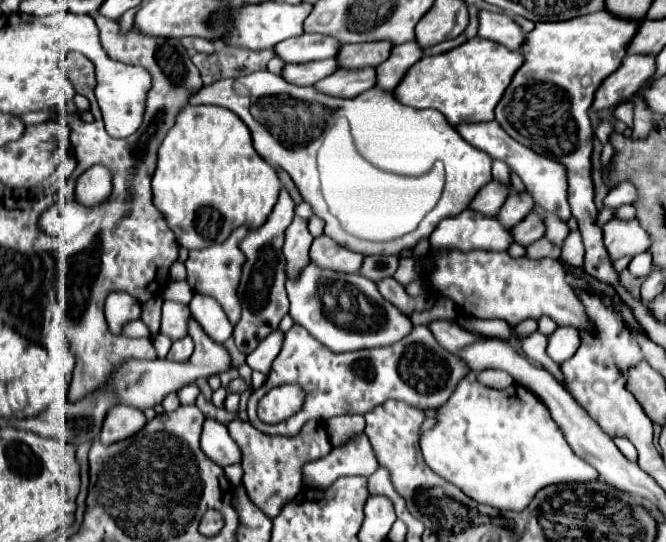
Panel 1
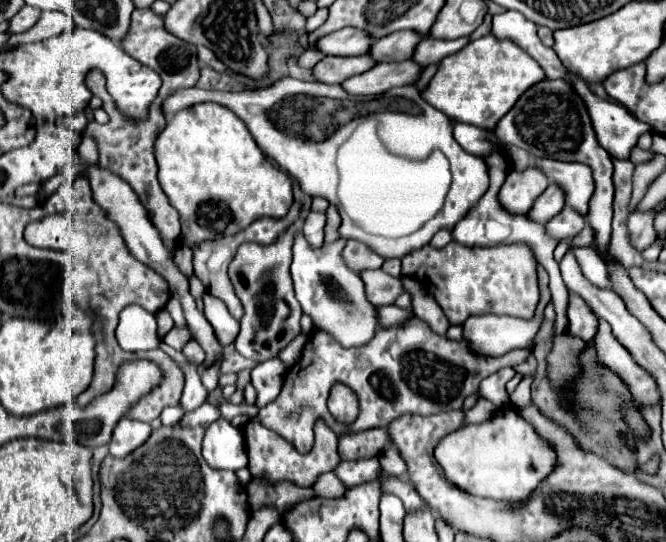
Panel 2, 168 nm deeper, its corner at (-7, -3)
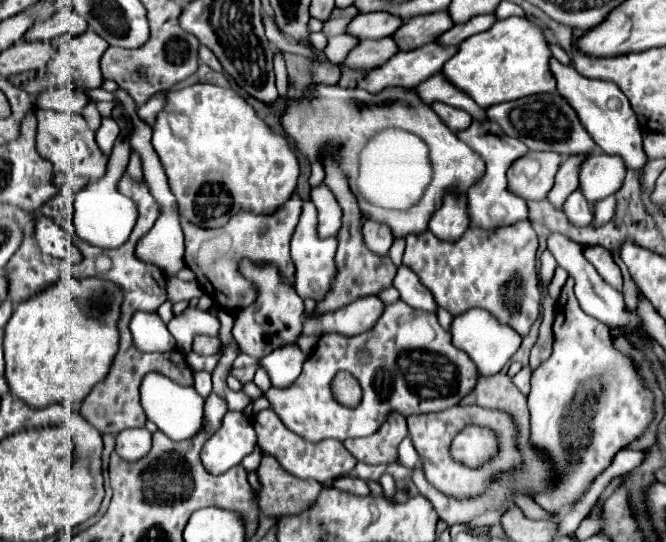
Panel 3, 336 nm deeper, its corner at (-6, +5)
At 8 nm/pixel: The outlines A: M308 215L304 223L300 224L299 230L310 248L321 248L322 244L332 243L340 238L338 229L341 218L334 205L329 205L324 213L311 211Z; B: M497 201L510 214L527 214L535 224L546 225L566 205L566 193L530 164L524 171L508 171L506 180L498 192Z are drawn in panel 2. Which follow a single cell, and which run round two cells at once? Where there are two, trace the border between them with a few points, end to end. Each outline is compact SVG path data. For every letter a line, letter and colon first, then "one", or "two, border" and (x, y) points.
A: two, border (324, 212), (323, 227), (324, 242)
B: two, border (552, 183), (537, 197), (525, 213)

